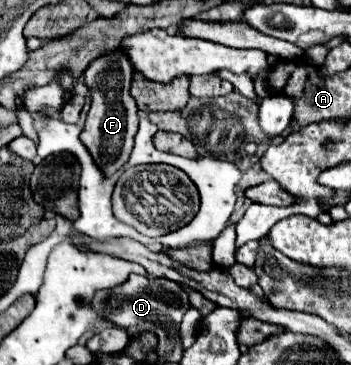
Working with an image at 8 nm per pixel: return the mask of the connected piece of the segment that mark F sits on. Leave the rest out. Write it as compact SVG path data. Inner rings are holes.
M115 50L111 54L103 54L97 60L93 60L85 70L85 84L91 90L91 110L85 118L85 126L81 132L81 142L85 142L93 162L101 166L105 178L111 178L117 170L125 166L129 160L129 154L133 150L133 136L137 132L139 124L139 110L135 106L135 100L129 94L131 78L133 78L133 66L129 58Z

